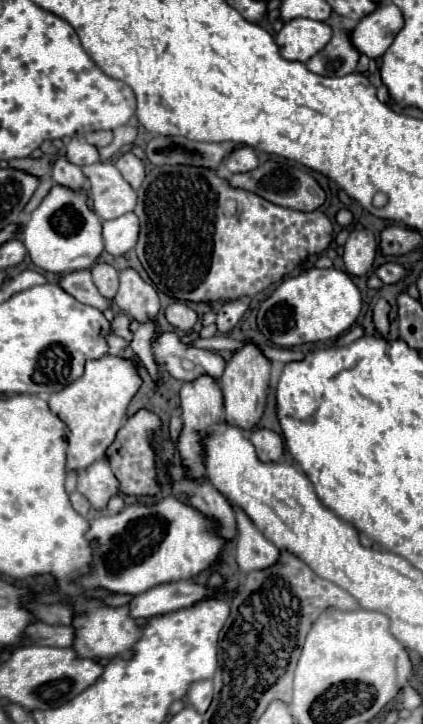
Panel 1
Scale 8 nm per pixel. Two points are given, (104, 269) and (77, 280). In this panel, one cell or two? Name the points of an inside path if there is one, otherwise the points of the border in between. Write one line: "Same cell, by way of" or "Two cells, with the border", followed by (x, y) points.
Two cells, with the border (90, 270), (94, 285), (96, 285), (96, 289), (98, 289), (100, 295), (102, 295), (102, 297), (106, 297), (106, 299), (113, 300)

